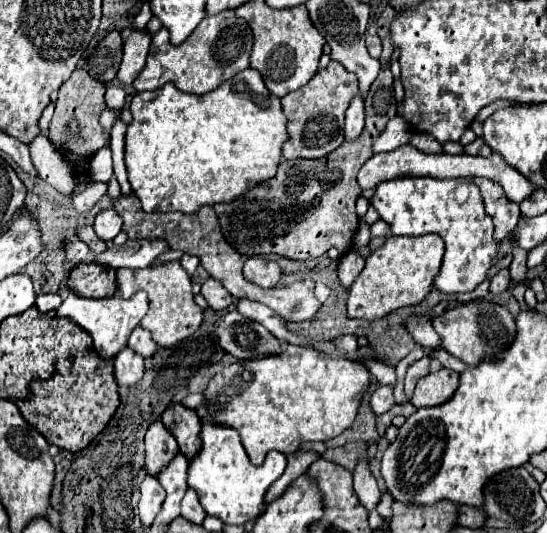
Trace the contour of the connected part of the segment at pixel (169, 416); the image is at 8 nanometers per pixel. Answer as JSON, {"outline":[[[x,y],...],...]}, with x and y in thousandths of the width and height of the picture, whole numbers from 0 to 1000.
{"outline":[[[313,758],[298,773],[294,792],[320,818],[327,833],[327,848],[342,863],[353,863],[367,844],[367,792],[356,769],[335,765],[331,758]]]}

